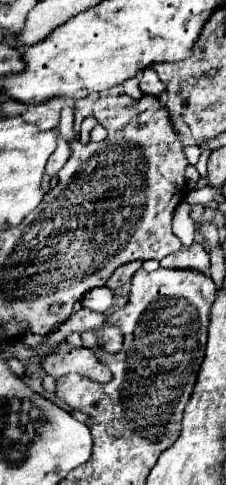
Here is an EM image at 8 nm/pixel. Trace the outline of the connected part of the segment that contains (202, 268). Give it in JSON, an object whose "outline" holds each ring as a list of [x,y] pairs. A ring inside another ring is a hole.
{"outline":[[[194,242],[188,250],[180,250],[176,254],[170,254],[160,260],[162,268],[172,268],[172,270],[196,270],[202,274],[208,274],[210,270],[210,256],[206,248],[198,242]]]}

